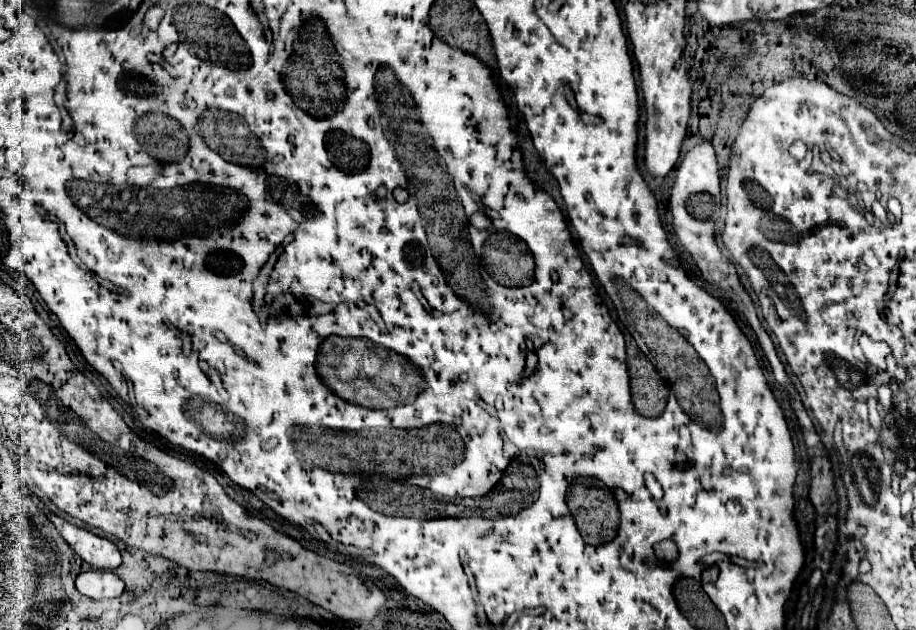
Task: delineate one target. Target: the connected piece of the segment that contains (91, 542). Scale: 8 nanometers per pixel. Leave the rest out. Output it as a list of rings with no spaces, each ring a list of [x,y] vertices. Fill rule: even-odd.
[[[49,513],[49,519],[53,521],[53,525],[57,527],[57,531],[61,533],[61,537],[71,545],[71,549],[91,567],[95,569],[117,569],[121,565],[121,553],[117,551],[117,547],[103,539],[97,537],[95,533],[75,527],[69,521]]]

